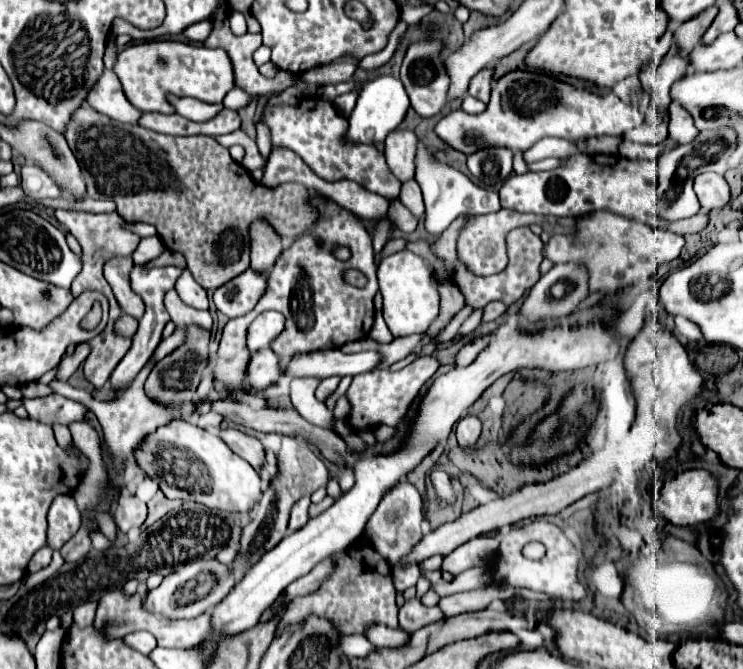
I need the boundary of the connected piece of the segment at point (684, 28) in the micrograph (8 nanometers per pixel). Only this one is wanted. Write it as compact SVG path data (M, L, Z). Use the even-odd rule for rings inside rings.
M707 8L707 12L701 12L699 16L695 16L695 18L687 20L687 22L683 22L681 28L675 32L675 40L677 40L679 48L681 48L679 54L681 54L683 58L689 58L691 50L701 42L703 34L705 34L705 30L711 26L715 14L717 14L717 8Z

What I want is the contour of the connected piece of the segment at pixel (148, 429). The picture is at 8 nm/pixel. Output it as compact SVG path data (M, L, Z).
M143 374L137 376L137 378L133 380L131 388L125 390L125 392L123 392L117 400L113 400L113 402L93 400L87 390L79 390L79 402L83 402L89 410L93 410L95 416L99 418L101 426L103 426L103 438L105 438L105 444L107 444L111 456L113 456L113 470L115 470L115 472L117 472L123 464L135 462L133 450L139 446L139 442L141 442L147 434L155 432L159 426L165 426L165 424L169 424L169 422L175 420L175 418L187 420L187 418L191 418L193 414L199 414L199 402L195 402L195 400L193 400L193 406L191 406L191 408L187 408L187 410L185 410L185 408L179 408L179 412L175 412L175 408L171 410L171 408L163 408L163 404L155 404L155 400L151 400L149 396L145 396L145 392L143 392L143 382L145 382L145 376L143 376Z

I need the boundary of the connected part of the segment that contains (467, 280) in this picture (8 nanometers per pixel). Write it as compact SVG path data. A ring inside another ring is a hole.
M459 216L459 220L455 220L455 224L451 224L437 240L435 240L435 256L439 256L439 260L443 260L443 266L449 274L449 278L453 280L453 284L461 290L461 294L465 296L465 304L471 308L485 308L489 302L499 300L505 306L511 306L513 302L517 302L529 288L535 286L535 282L539 280L539 264L543 260L543 242L539 240L539 236L535 236L527 226L523 228L515 228L513 232L507 234L507 256L509 256L509 264L503 272L495 274L495 276L473 276L459 260L457 256L457 238L459 232L463 230L463 224L467 222L467 216Z

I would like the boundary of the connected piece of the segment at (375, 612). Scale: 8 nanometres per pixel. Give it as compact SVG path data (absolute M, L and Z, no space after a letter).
M361 536L359 542L341 554L337 552L339 560L343 560L343 568L319 588L311 596L299 596L299 600L291 602L291 608L279 620L279 628L283 624L297 624L299 620L307 618L307 612L315 612L317 616L327 616L327 620L335 620L343 634L363 634L369 624L383 622L391 628L397 628L397 604L395 604L395 588L391 582L391 566L371 548L371 540Z

